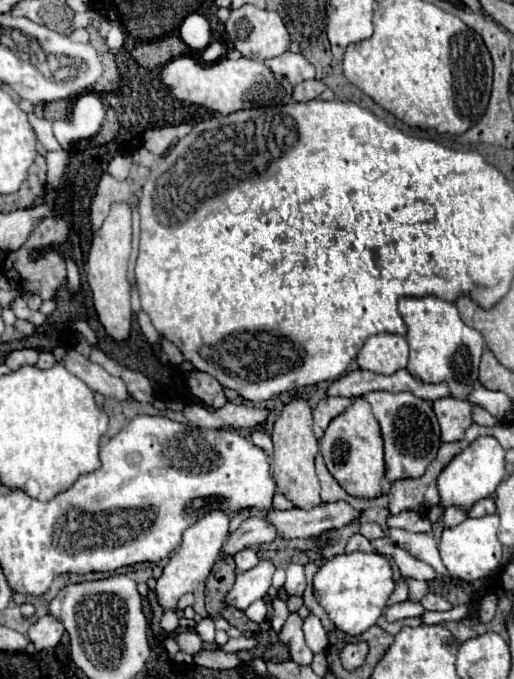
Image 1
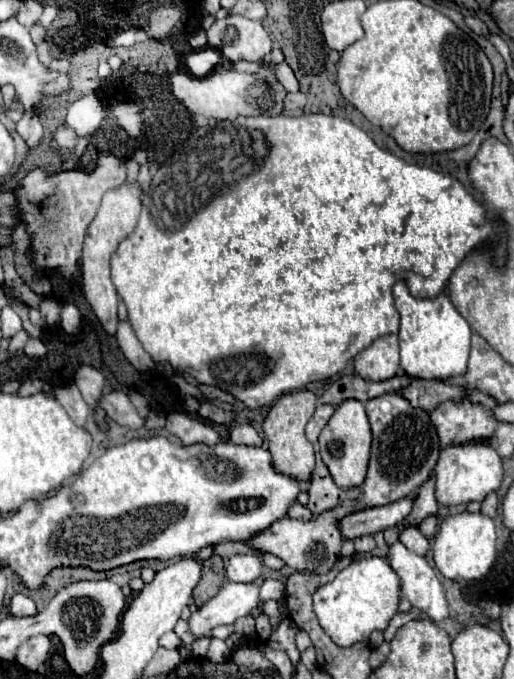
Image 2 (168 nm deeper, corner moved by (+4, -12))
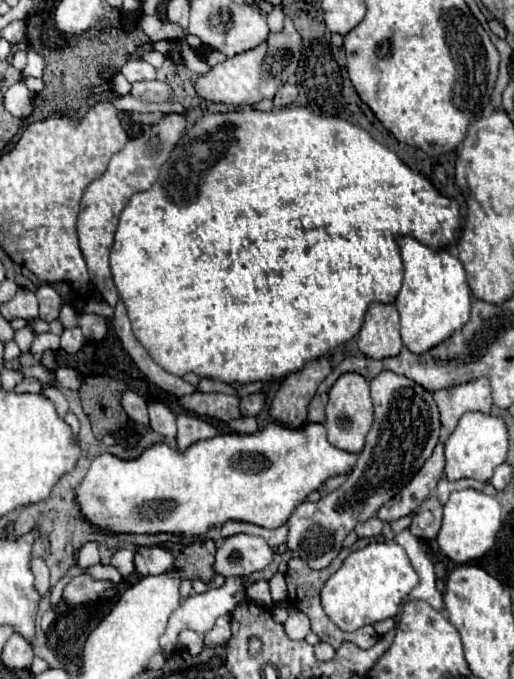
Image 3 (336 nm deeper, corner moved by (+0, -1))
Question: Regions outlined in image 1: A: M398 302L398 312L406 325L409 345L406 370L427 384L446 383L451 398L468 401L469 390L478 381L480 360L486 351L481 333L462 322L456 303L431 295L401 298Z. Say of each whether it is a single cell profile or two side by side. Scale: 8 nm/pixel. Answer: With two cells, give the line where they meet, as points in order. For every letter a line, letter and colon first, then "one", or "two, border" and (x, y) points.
A: one

